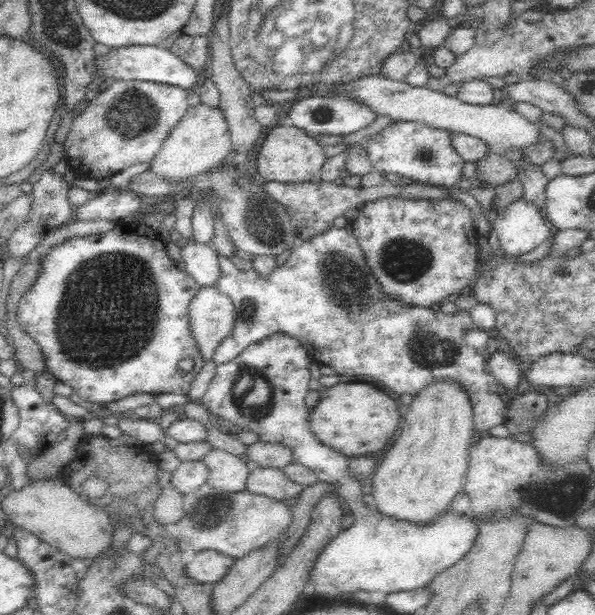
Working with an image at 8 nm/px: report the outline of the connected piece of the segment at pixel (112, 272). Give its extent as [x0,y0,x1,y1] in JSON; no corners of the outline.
[16,222,205,407]

